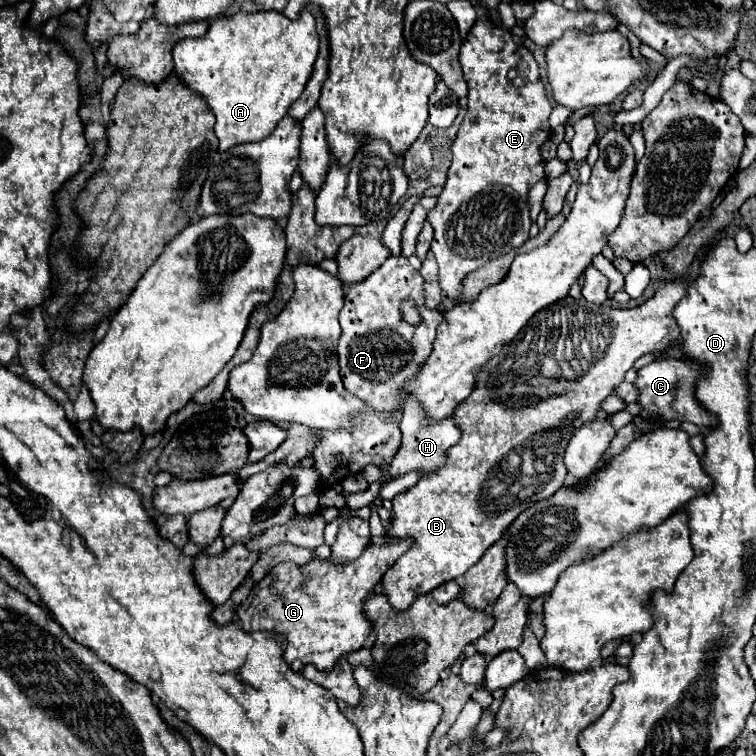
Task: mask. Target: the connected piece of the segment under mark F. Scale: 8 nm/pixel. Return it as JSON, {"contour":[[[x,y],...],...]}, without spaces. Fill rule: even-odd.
{"contour":[[[388,257],[386,263],[362,283],[350,285],[340,311],[342,335],[338,341],[340,375],[348,393],[372,403],[378,409],[396,409],[400,405],[400,385],[416,373],[416,367],[428,357],[436,327],[444,319],[442,313],[424,307],[422,275],[412,269],[406,257]],[[404,299],[416,301],[422,317],[418,325],[410,325],[402,317]]]}

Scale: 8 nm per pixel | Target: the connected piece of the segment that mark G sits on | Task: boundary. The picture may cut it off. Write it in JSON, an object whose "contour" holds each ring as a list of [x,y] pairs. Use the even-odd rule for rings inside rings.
{"contour":[[[384,539],[384,543],[372,543],[356,561],[348,565],[334,565],[332,561],[310,561],[308,565],[302,565],[302,567],[288,565],[288,563],[278,565],[262,581],[254,585],[250,595],[238,607],[236,615],[242,623],[242,629],[246,633],[250,631],[284,633],[286,635],[284,661],[288,665],[298,659],[304,665],[312,663],[318,669],[332,669],[342,655],[362,649],[364,643],[368,641],[368,635],[372,633],[372,625],[362,611],[364,599],[368,597],[370,589],[378,585],[382,575],[396,563],[396,559],[406,553],[410,545],[412,545],[412,539]]]}

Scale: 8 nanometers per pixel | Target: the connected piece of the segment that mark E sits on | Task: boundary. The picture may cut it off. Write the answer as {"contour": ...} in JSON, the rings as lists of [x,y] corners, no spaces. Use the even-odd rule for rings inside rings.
{"contour":[[[488,19],[476,21],[468,33],[460,49],[460,65],[468,83],[468,111],[452,145],[454,157],[448,169],[446,185],[438,195],[436,207],[428,213],[428,221],[434,227],[430,251],[438,261],[440,287],[446,297],[458,297],[462,289],[462,277],[486,265],[490,255],[510,253],[528,239],[532,225],[528,215],[528,189],[544,179],[544,159],[540,155],[540,145],[550,137],[548,115],[552,111],[552,105],[544,95],[544,85],[540,83],[538,63],[532,53],[518,45],[506,29],[502,31]]]}

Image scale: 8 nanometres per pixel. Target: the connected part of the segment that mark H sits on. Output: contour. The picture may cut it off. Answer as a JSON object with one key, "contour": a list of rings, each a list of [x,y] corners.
{"contour":[[[406,401],[408,405],[404,407],[404,417],[402,417],[402,443],[400,451],[394,455],[392,463],[388,465],[388,475],[390,479],[400,479],[410,471],[418,471],[422,475],[434,473],[436,469],[444,467],[448,459],[448,449],[456,445],[460,439],[460,429],[456,427],[452,417],[446,417],[442,421],[426,421],[426,415],[420,411],[420,405],[416,401]]]}

